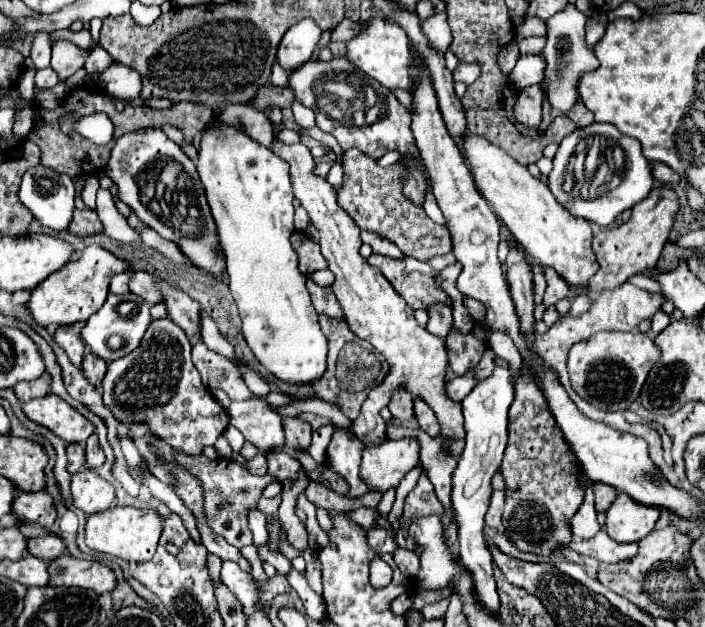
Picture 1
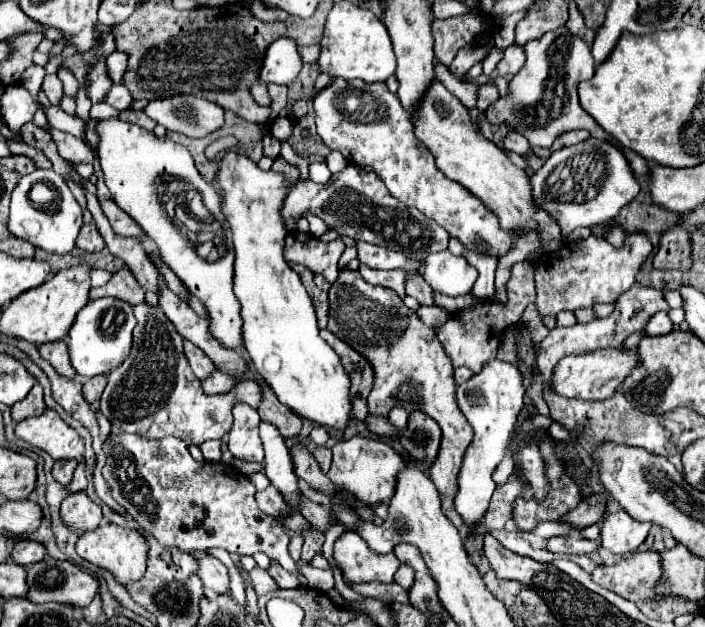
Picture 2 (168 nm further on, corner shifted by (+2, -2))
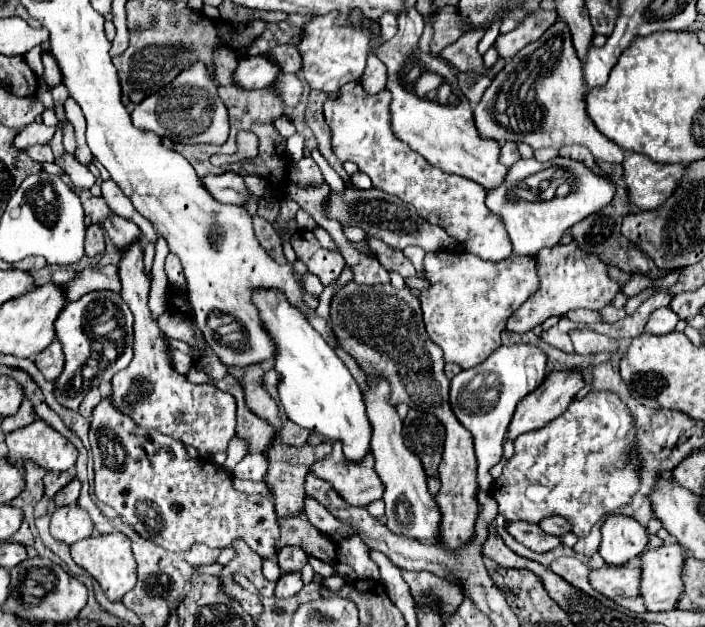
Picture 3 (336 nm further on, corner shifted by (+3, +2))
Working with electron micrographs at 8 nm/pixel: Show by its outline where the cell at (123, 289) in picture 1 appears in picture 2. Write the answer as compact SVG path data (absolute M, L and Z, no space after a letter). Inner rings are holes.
M92 269L90 272L92 287L101 287L106 285L111 277L112 273L102 269Z

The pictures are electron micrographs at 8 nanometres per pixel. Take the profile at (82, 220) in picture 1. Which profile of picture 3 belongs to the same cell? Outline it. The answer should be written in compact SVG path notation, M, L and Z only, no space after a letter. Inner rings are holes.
M99 224L87 226L87 236L85 236L85 254L89 258L105 252L105 234Z

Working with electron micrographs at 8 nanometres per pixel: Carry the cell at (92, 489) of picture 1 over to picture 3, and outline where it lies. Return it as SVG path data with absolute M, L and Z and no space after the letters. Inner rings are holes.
M77 502L67 506L57 506L51 516L51 536L65 544L75 544L93 534L93 520L89 512Z

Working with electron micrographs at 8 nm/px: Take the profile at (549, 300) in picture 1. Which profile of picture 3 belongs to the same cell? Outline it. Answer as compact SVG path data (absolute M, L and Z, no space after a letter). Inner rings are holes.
M561 244L553 248L543 248L537 256L537 274L539 274L539 290L521 304L507 322L507 330L511 332L529 332L549 316L563 316L573 308L589 308L599 310L613 302L615 294L621 290L619 282L615 282L607 274L607 264L593 254L585 254L577 244Z

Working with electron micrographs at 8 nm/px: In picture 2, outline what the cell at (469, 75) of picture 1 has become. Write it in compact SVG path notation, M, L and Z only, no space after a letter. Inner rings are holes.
M492 46L488 56L484 58L484 74L492 74L496 70L496 64L500 62L500 58L502 58L502 52L496 46Z

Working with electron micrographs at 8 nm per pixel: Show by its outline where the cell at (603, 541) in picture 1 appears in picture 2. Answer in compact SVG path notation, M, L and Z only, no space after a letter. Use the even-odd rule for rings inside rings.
M554 536L546 542L546 550L554 554L592 554L598 550L598 542L584 540L580 536Z

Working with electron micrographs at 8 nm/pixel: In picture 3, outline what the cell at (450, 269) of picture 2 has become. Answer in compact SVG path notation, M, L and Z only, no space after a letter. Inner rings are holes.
M405 248L405 254L411 258L411 262L413 262L417 274L423 276L423 274L425 274L425 268L423 268L425 252L421 250L421 248Z

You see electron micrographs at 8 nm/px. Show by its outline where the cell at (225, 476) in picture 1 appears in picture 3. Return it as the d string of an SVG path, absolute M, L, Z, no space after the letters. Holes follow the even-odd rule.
M107 398L95 406L91 418L89 442L95 460L95 494L101 502L113 506L117 514L145 540L151 540L169 552L187 552L193 544L227 548L235 540L245 540L247 546L261 558L273 558L277 554L281 526L279 516L273 510L273 498L235 490L233 476L223 466L217 466L205 458L191 458L183 442L177 442L175 438L169 438L157 430L139 428L129 416L117 412Z

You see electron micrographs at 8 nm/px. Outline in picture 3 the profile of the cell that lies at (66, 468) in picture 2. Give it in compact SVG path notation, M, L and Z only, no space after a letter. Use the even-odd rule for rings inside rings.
M65 470L65 472L47 472L45 474L45 494L53 498L67 482L75 478L75 470Z

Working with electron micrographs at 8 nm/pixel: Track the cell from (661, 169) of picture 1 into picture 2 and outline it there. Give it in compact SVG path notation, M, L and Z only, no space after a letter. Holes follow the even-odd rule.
M560 26L552 32L546 32L542 38L528 42L524 46L526 52L526 64L520 68L516 76L512 76L508 84L508 94L500 96L496 102L492 102L486 110L490 124L506 124L508 130L522 134L528 138L530 146L542 146L550 148L554 140L570 130L588 130L592 138L610 142L622 150L626 160L630 162L630 168L636 176L648 174L648 162L644 158L638 158L632 150L626 150L618 140L604 134L604 130L590 118L586 110L582 110L578 102L576 88L582 80L590 80L596 72L594 58L590 54L590 48L584 40L574 36L566 26Z

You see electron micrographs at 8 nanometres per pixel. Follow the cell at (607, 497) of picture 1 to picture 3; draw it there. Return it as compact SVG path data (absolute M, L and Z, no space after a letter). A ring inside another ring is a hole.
M551 516L551 518L545 518L539 522L539 526L553 534L553 536L565 536L569 532L569 522L565 522L561 516Z

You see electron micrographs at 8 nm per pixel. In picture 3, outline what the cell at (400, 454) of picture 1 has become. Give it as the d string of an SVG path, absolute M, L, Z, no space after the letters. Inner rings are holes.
M333 442L333 452L311 466L311 472L327 480L349 504L367 506L383 498L385 488L373 468L373 454L365 454L361 462L347 462L341 442Z

